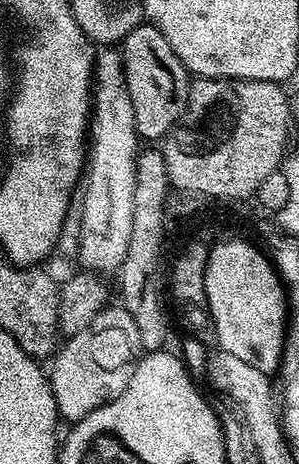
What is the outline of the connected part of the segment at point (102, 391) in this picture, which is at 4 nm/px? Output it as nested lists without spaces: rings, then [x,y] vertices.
[[[108,306],[100,310],[97,318],[81,334],[66,337],[65,343],[54,353],[50,361],[49,379],[53,398],[57,402],[57,410],[64,421],[74,422],[93,414],[101,406],[105,406],[113,398],[129,386],[129,378],[133,378],[133,370],[137,370],[141,357],[144,355],[141,346],[141,334],[137,330],[137,322],[129,318],[129,314],[122,306]]]

